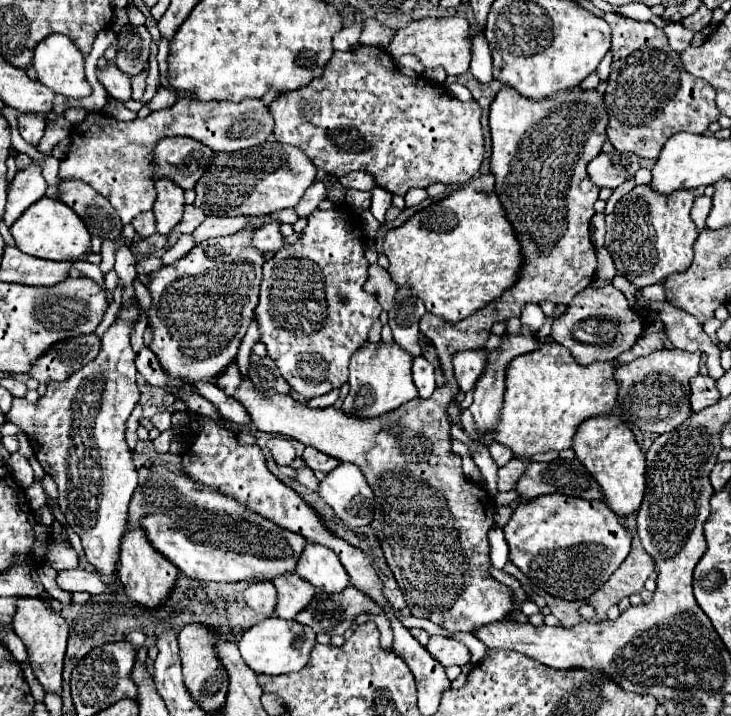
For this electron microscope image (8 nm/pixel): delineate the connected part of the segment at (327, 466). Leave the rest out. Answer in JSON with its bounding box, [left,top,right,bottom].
[302,446,340,472]

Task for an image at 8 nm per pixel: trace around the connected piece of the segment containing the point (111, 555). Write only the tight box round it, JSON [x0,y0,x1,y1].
[6,300,140,582]

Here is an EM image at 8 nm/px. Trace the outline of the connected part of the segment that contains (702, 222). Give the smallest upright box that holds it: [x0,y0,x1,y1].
[692,196,712,230]

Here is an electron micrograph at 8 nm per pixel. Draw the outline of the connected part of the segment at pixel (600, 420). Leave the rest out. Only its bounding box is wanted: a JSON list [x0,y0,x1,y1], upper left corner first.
[572,414,646,518]

